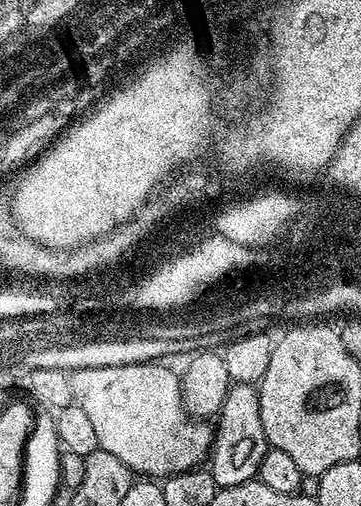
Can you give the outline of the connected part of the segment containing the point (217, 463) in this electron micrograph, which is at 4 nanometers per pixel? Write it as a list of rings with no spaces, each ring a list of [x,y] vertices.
[[[249,383],[228,386],[222,396],[222,407],[217,414],[217,421],[219,424],[214,424],[209,452],[209,470],[215,486],[222,489],[248,483],[258,476],[261,461],[269,450],[265,429],[261,429],[258,390]]]

